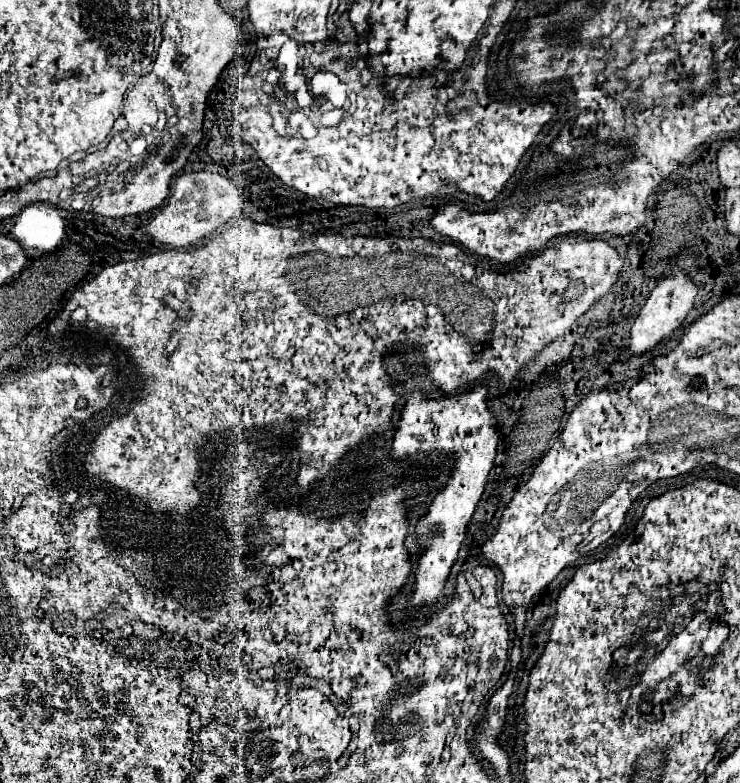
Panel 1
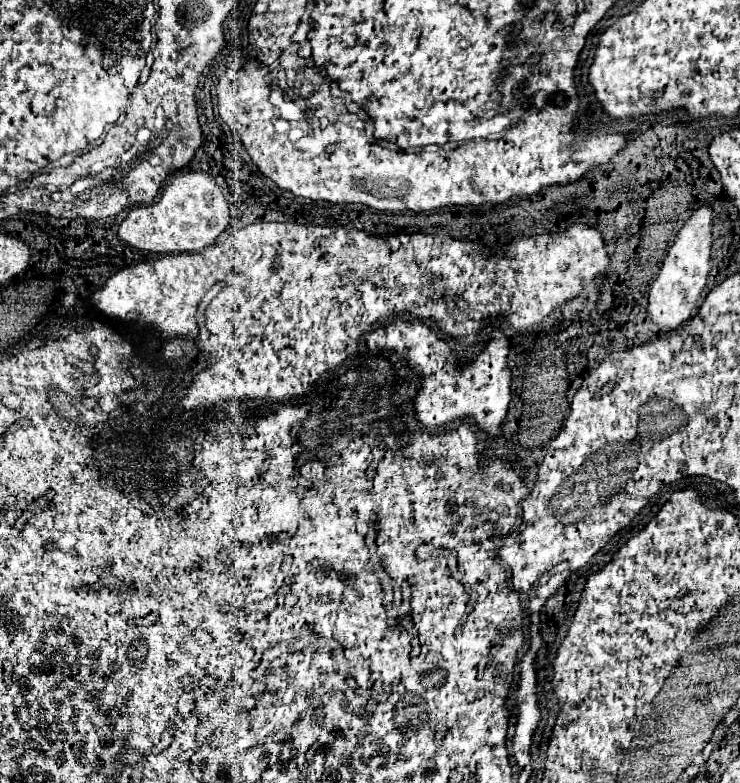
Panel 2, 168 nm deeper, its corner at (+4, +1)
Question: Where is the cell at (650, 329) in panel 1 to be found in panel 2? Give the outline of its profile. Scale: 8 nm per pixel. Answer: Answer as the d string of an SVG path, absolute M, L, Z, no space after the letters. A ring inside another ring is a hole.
M696 204L692 208L690 218L674 236L672 246L662 262L662 268L652 284L648 296L648 318L664 330L674 330L682 322L686 322L698 306L700 294L706 286L706 278L710 272L710 246L712 246L712 224L714 212L706 204Z

